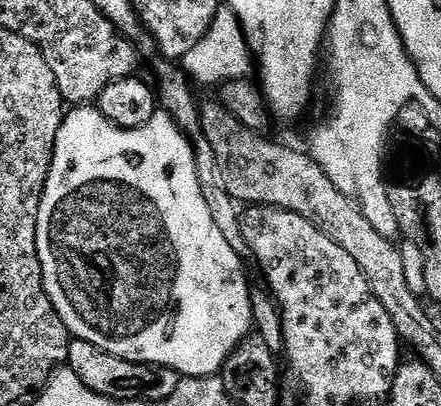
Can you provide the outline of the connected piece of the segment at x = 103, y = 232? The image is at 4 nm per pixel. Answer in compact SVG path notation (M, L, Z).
M74 106L63 115L52 166L38 211L36 246L46 293L52 306L66 323L71 337L92 342L92 346L100 346L100 350L116 354L128 362L168 366L183 378L218 376L226 359L251 335L254 328L250 301L251 281L246 280L246 272L242 269L243 257L238 256L236 250L228 246L228 242L224 242L224 234L220 234L216 227L212 213L204 203L204 194L200 194L200 178L196 178L194 148L190 145L190 137L178 129L177 122L167 112L155 112L153 118L139 128L118 128L94 106Z

